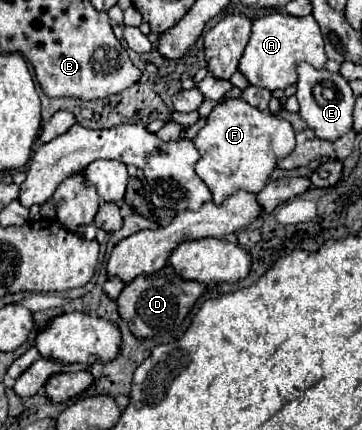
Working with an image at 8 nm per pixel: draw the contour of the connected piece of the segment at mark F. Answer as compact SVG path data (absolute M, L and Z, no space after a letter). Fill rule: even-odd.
M225 98L211 110L211 114L207 116L207 124L199 130L193 144L201 154L199 162L195 164L195 172L209 186L209 190L213 194L213 202L221 204L227 196L231 196L239 190L255 192L255 194L261 192L265 188L271 172L275 170L277 162L287 158L293 152L295 132L287 120L277 118L269 110L259 110L259 108L251 106L249 102L245 102L243 98Z

